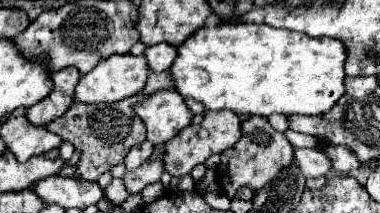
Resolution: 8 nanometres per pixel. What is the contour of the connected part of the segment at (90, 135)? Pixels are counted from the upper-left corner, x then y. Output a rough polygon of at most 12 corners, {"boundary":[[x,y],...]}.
{"boundary":[[73,103],[45,129],[75,145],[75,179],[97,181],[145,141],[133,105]]}

